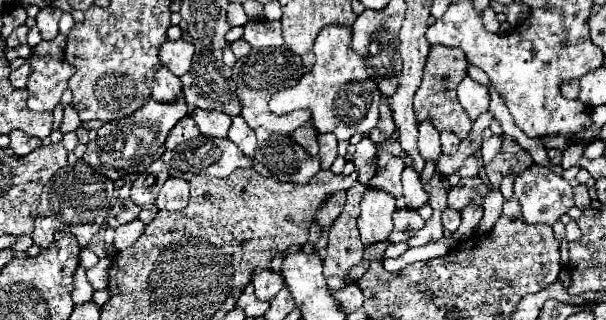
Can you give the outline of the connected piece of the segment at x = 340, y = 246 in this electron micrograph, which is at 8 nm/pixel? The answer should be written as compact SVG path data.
M355 183L349 187L345 207L341 215L335 219L329 231L327 243L327 257L323 261L323 275L345 275L347 269L357 265L357 257L363 257L364 246L357 231L357 215L359 203L365 195L365 185Z

